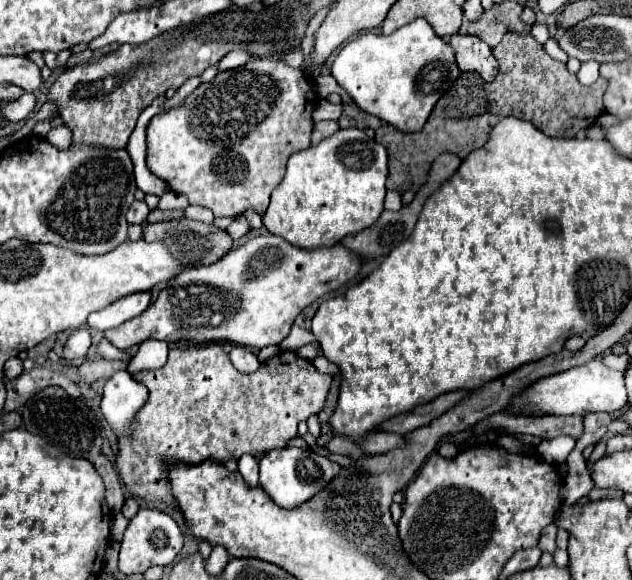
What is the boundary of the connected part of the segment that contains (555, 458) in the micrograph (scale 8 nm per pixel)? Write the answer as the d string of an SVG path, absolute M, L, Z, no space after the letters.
M556 436L552 440L542 440L538 446L538 454L542 460L546 460L548 464L562 464L566 462L568 454L574 450L576 440L570 436Z

